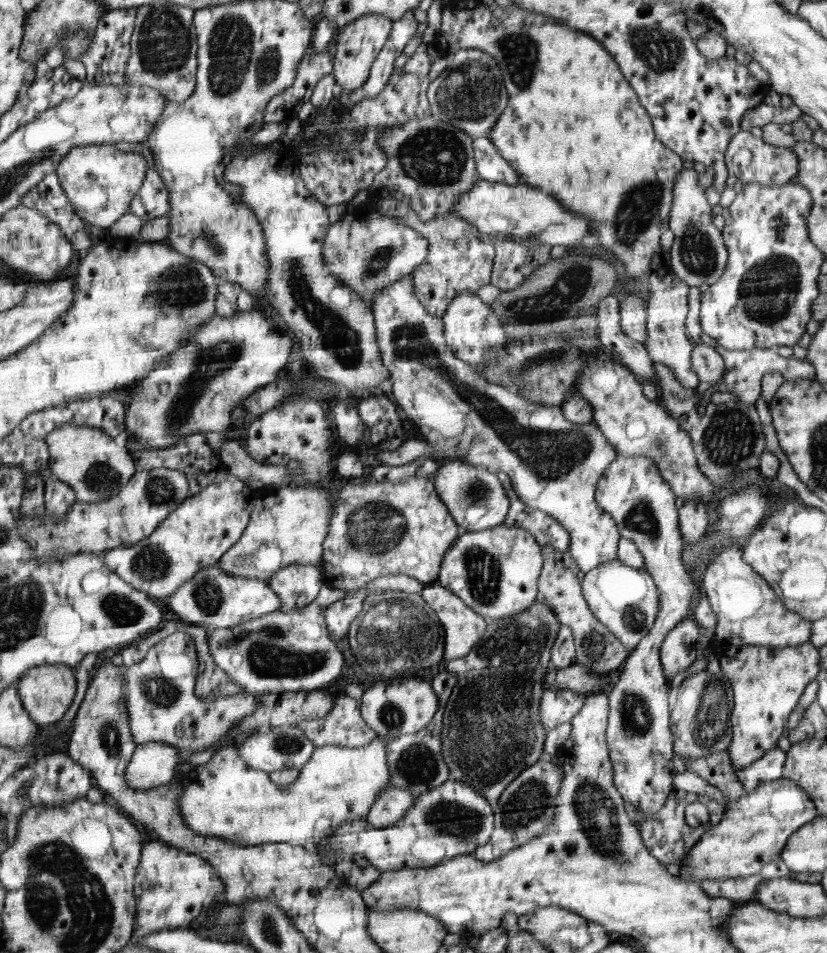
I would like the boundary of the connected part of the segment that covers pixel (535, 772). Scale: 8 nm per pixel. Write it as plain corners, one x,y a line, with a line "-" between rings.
551,760
538,761
523,770
504,790
498,798
496,811
497,828
493,830
490,841
472,855
474,859
484,863
492,863
502,859
512,850
521,848
529,841
542,836
553,824
557,814
557,796
564,782
564,771

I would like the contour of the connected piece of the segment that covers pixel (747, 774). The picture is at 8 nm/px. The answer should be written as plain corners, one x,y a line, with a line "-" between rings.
780,747
769,750
760,760
754,762
746,768
732,768
736,773
736,779
744,785
746,792
750,792
764,784
766,781
773,781
782,778
785,774
786,751

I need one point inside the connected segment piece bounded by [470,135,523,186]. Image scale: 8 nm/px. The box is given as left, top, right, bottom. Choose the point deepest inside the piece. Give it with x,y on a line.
492,167

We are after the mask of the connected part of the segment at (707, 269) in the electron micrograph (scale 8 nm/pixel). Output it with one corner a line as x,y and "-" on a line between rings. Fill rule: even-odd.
688,164
674,186
670,229
675,237
670,250
670,265
674,274
689,287
704,289
722,278
728,262
728,249
721,231
712,223
712,206
706,199
706,189
698,184
698,177
699,174

